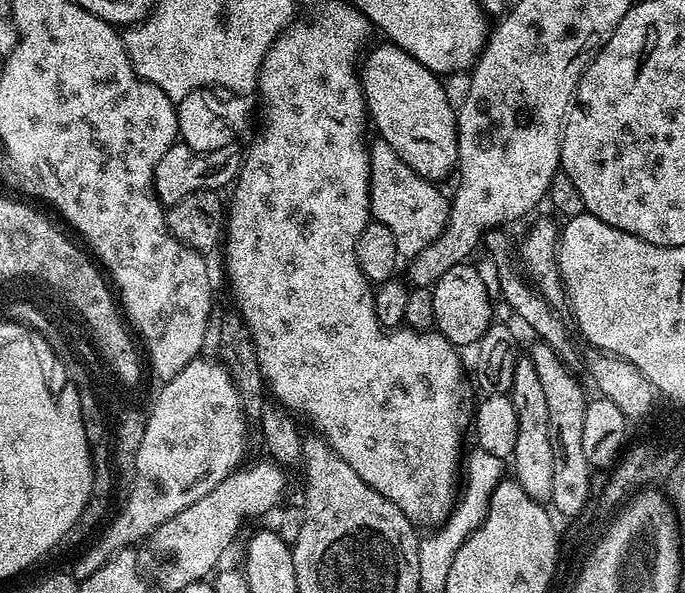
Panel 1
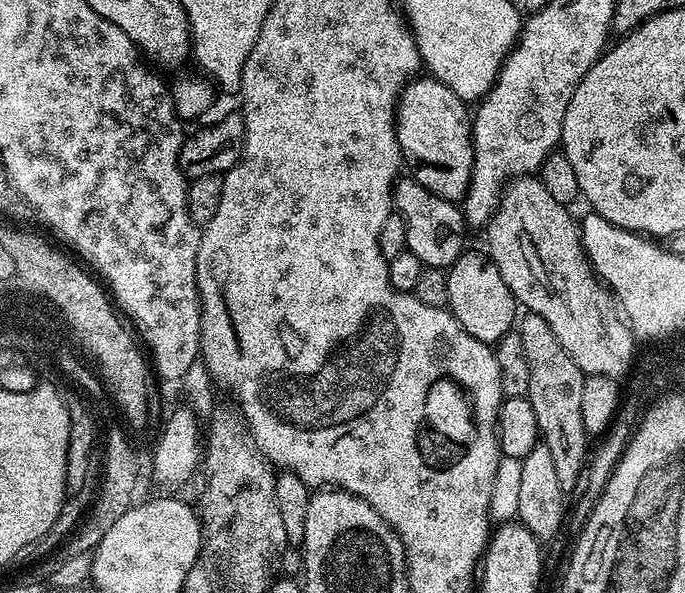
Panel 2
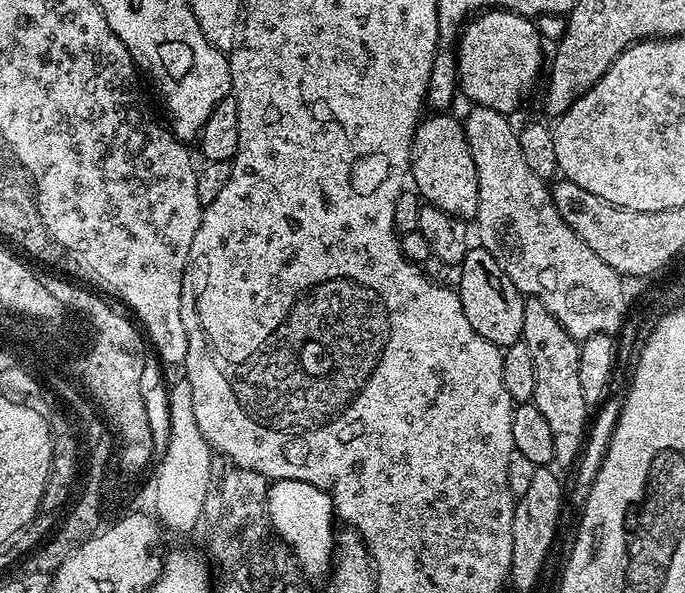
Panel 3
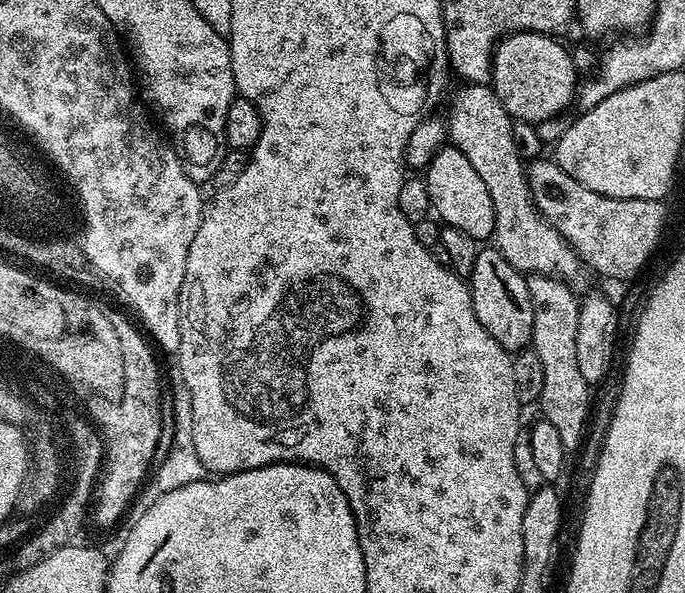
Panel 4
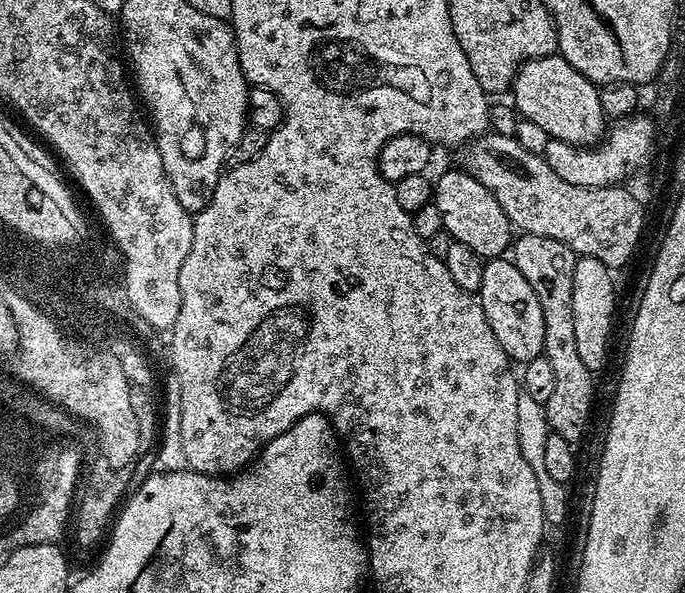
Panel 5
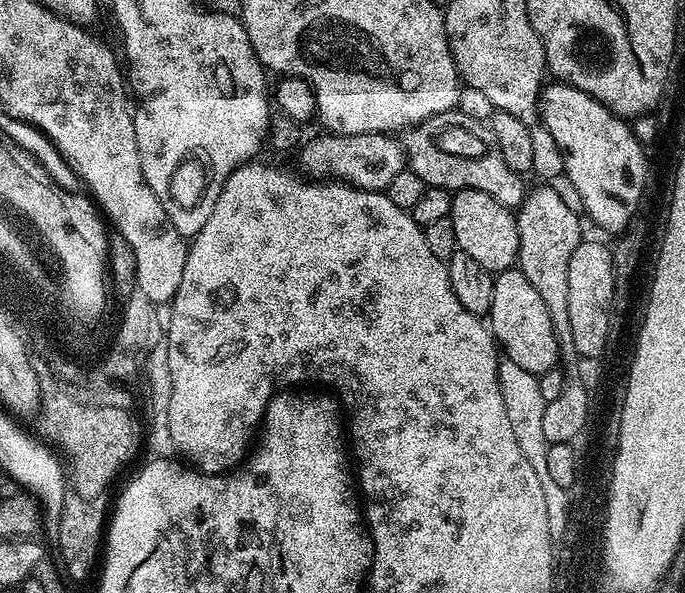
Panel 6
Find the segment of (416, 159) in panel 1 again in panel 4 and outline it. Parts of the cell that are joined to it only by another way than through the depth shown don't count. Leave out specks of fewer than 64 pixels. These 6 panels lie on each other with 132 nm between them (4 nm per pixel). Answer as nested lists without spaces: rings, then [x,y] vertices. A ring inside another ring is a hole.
[[[444,146],[436,154],[426,169],[426,179],[428,189],[430,190],[430,202],[432,203],[432,212],[447,227],[457,228],[470,238],[477,242],[484,242],[493,235],[495,230],[495,212],[494,203],[491,202],[490,190],[486,182],[470,166],[466,154],[458,150],[455,146]],[[486,239],[487,240],[484,240]]]

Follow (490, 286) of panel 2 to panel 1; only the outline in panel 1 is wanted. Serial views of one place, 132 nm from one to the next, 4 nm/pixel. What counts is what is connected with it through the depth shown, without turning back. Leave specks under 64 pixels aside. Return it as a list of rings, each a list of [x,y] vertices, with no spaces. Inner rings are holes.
[[[465,262],[458,266],[450,266],[442,278],[431,287],[434,300],[435,331],[446,337],[457,349],[475,346],[486,334],[486,330],[494,323],[494,299],[488,293],[488,284],[484,276],[472,265]]]

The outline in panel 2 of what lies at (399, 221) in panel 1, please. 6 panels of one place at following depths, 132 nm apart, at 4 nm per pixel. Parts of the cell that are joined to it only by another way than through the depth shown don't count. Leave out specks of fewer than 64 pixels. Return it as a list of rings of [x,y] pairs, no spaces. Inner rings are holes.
[[[400,178],[392,189],[392,203],[402,222],[406,222],[407,251],[412,252],[425,268],[447,270],[466,251],[464,213],[453,201],[444,200],[438,194],[426,190],[426,186],[414,179]]]

